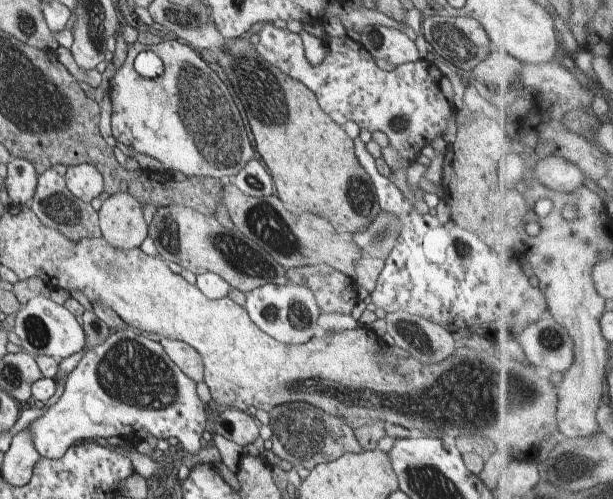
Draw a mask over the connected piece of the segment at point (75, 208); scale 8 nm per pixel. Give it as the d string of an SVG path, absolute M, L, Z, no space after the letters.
M48 169L38 175L38 182L34 196L29 206L37 215L39 221L49 229L63 233L71 241L81 241L83 238L101 238L98 211L90 203L77 199L68 189L64 177L55 169Z

